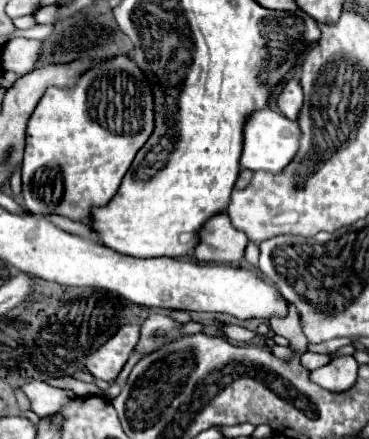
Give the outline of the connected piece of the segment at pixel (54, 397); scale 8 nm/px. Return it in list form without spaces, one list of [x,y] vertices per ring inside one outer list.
[[[30,382],[30,384],[24,384],[22,390],[30,402],[30,410],[34,414],[38,414],[40,418],[56,412],[62,404],[66,404],[74,398],[72,392],[52,388],[46,382]]]

